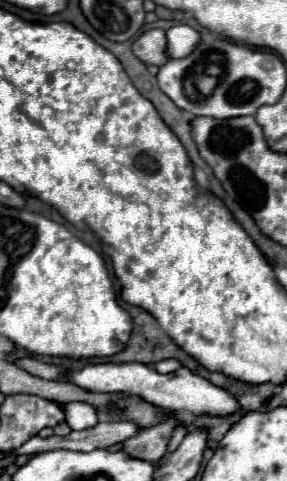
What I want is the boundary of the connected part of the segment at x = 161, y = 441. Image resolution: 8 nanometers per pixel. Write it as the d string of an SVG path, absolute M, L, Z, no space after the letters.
M170 413L170 419L166 419L166 423L158 423L158 427L150 427L150 429L140 429L134 437L122 441L122 451L140 461L148 461L148 463L152 463L154 459L158 461L166 453L168 439L176 423L178 423L176 417Z

